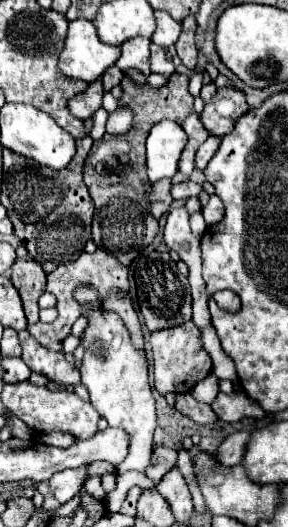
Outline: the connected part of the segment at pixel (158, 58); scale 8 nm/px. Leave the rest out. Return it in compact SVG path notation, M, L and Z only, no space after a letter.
M154 42L150 44L150 50L152 50L152 56L150 56L152 72L156 72L156 74L166 74L166 76L174 74L174 64L172 64L172 60L168 60L166 50L164 50L162 46L154 44Z

